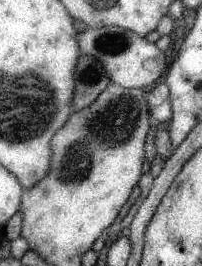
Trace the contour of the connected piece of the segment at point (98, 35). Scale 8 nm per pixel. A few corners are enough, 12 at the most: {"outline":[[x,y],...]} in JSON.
{"outline":[[119,26],[78,35],[82,55],[112,83],[151,87],[167,71],[165,51]]}

